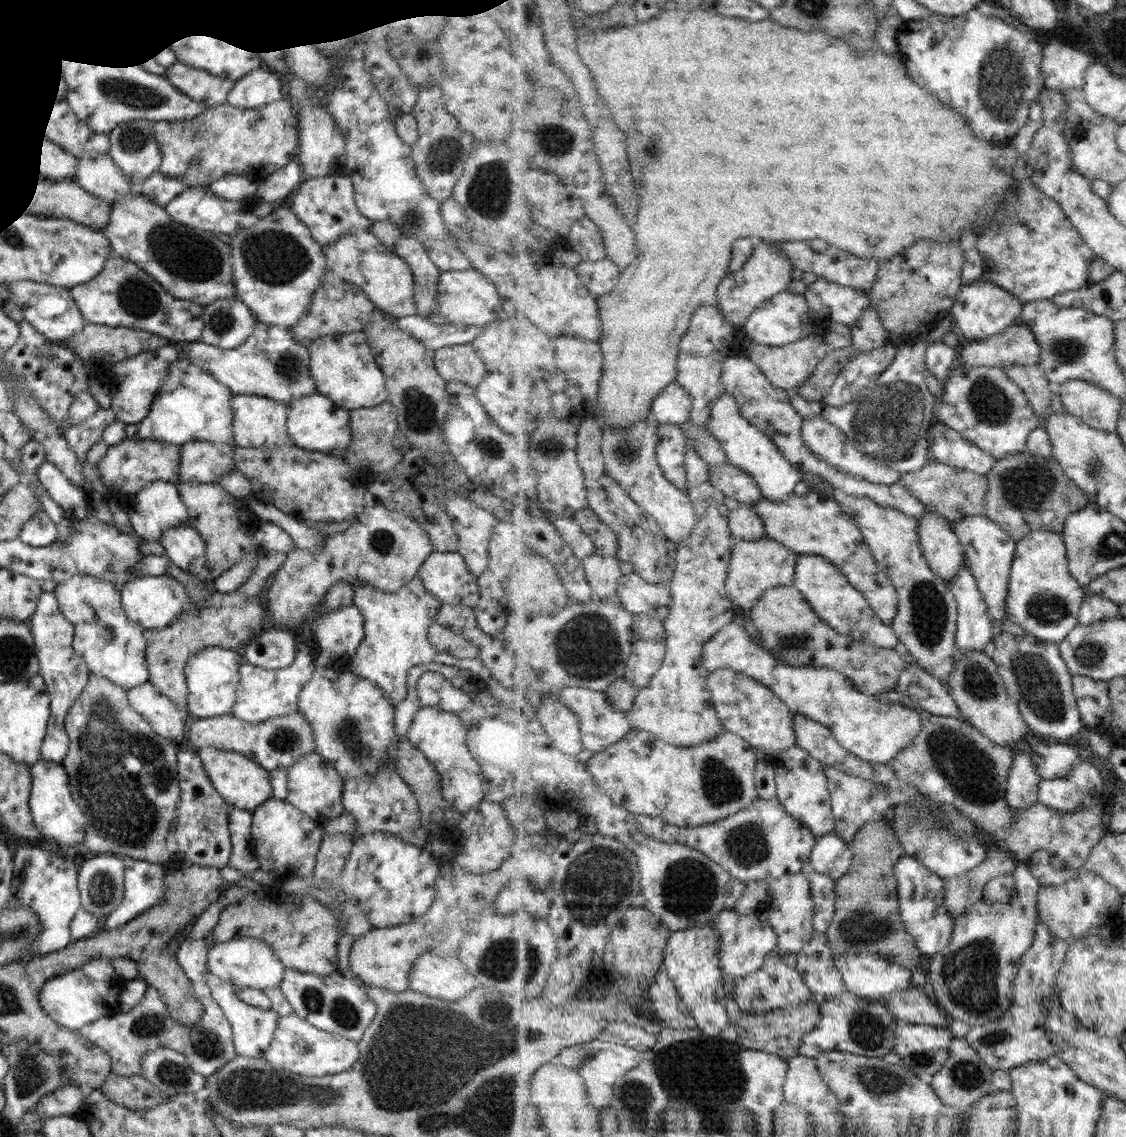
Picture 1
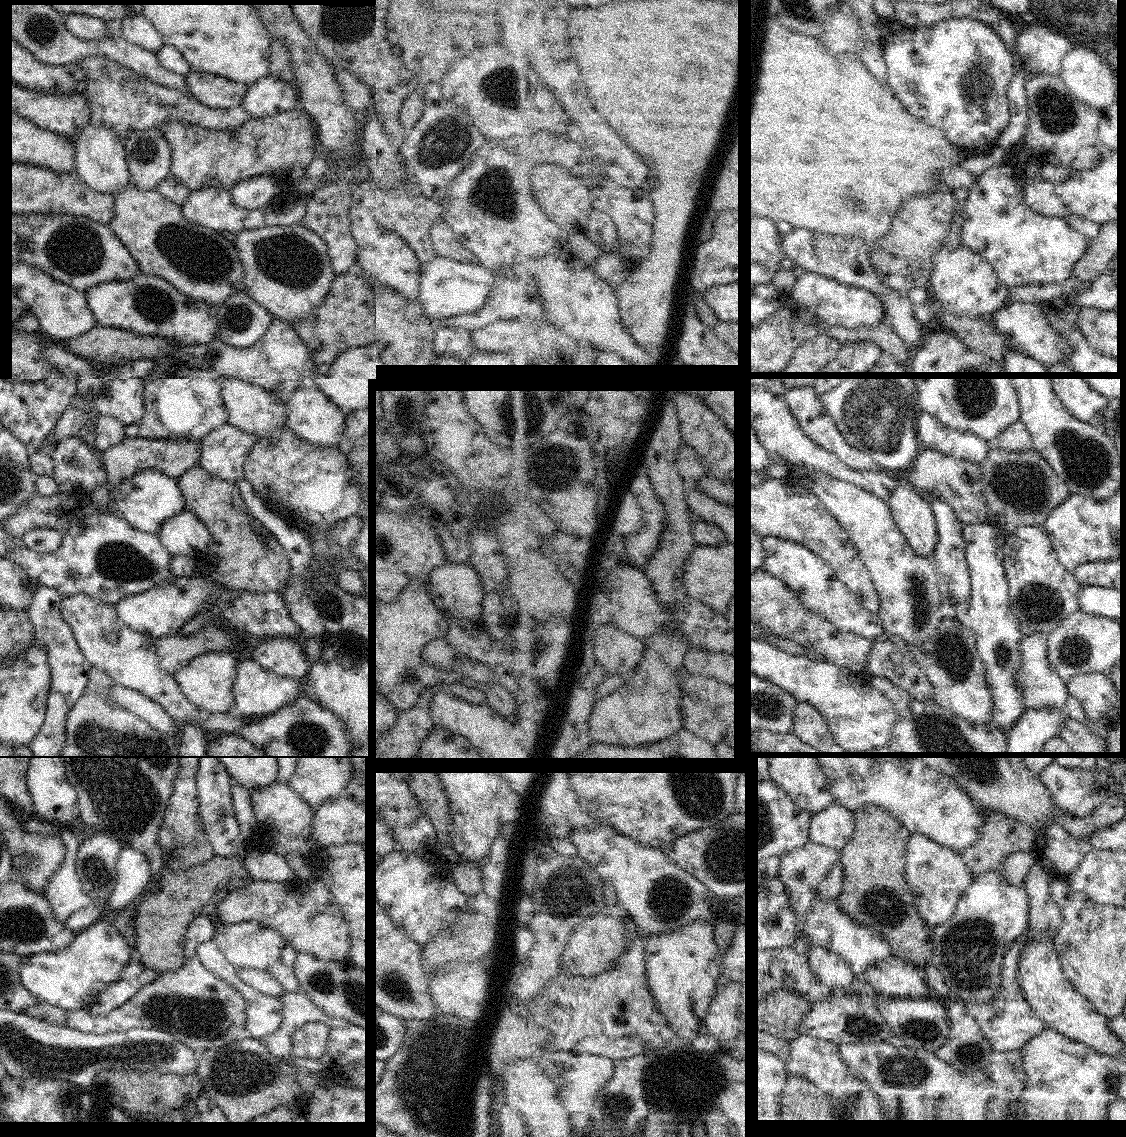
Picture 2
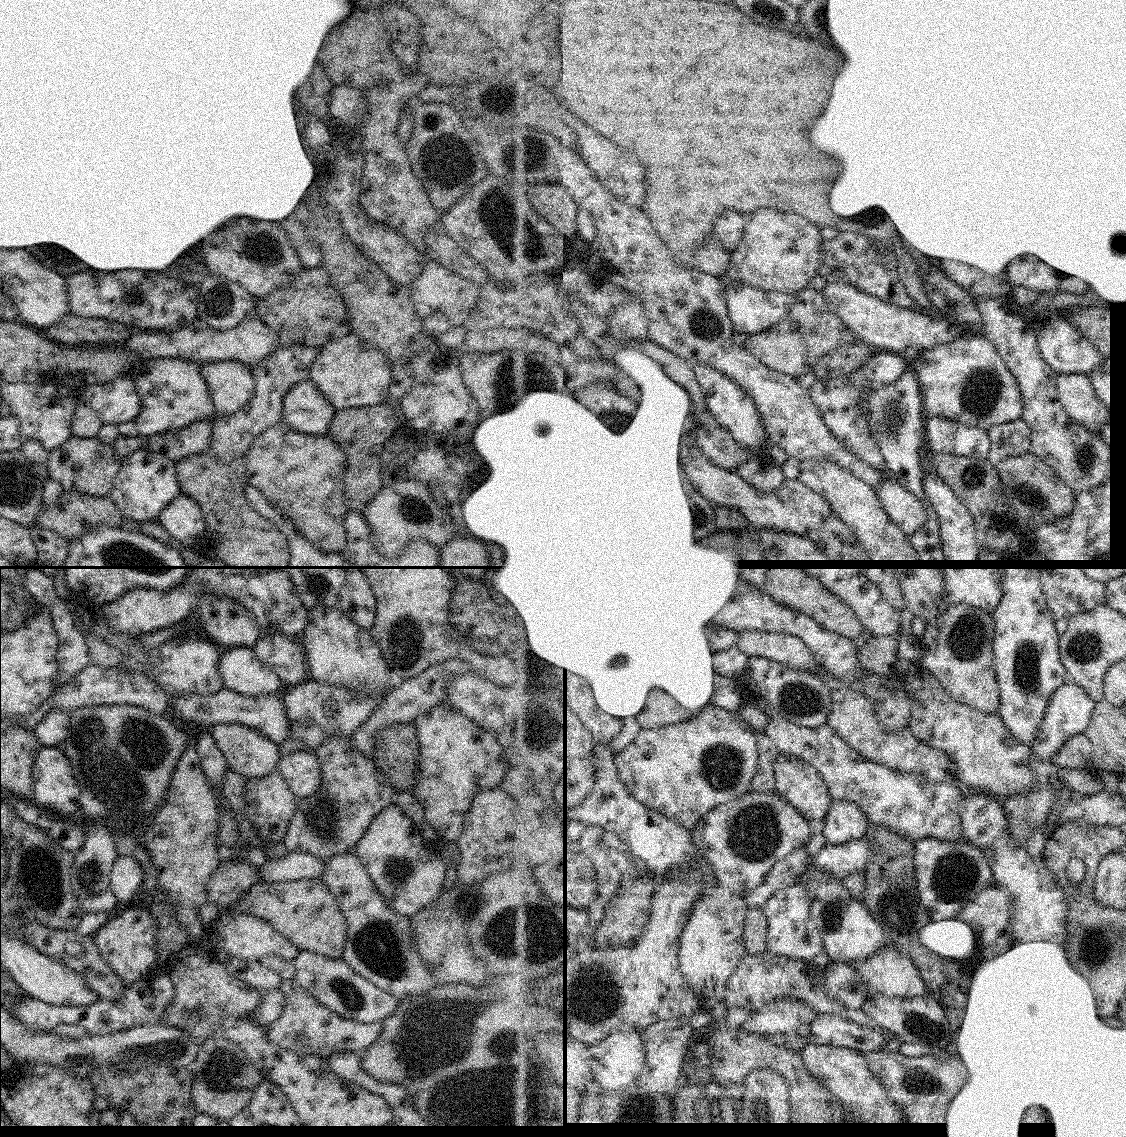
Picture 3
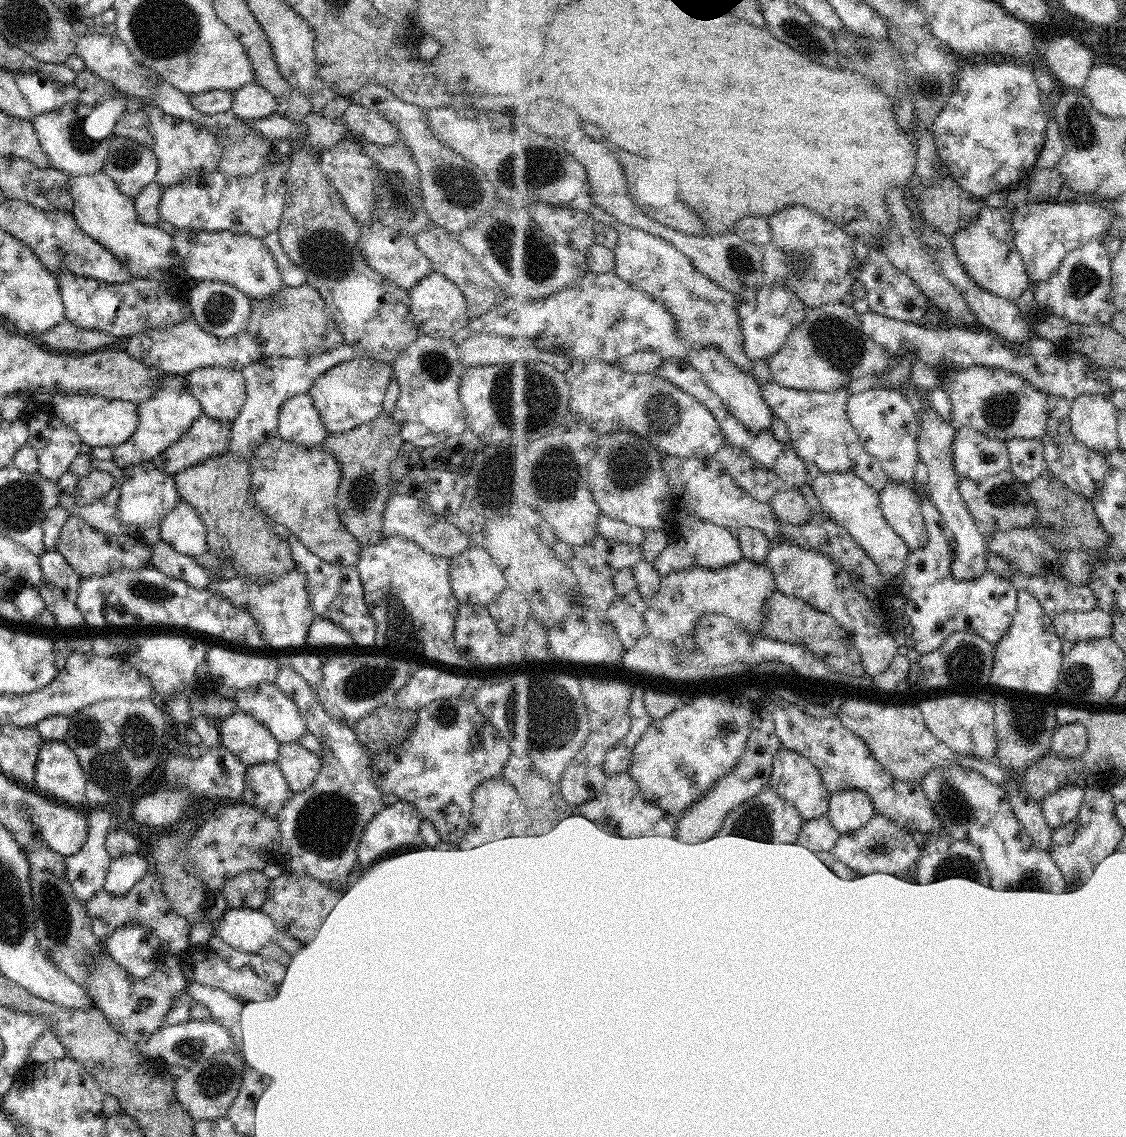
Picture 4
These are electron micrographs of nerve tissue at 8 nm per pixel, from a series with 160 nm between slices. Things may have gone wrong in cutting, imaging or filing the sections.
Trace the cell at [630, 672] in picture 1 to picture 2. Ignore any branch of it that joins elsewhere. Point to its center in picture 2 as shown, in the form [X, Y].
[618, 652]

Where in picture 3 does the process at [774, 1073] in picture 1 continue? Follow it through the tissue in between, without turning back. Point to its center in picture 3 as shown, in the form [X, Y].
[773, 1088]

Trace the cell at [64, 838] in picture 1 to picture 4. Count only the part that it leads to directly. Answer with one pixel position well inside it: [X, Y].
[58, 772]

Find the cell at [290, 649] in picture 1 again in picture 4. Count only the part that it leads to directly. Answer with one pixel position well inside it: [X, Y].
[309, 665]

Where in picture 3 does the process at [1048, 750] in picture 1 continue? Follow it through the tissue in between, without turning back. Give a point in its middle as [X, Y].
[1076, 755]

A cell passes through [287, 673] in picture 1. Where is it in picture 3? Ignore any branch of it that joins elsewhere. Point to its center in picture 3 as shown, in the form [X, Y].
[239, 670]

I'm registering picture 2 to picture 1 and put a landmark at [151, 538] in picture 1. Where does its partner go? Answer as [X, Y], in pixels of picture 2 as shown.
[153, 538]

